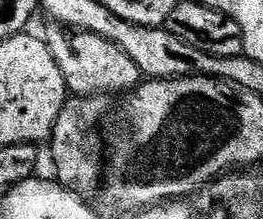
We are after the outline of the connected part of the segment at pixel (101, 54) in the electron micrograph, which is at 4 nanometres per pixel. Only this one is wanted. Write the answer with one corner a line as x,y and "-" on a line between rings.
47,24
44,40
48,51
56,59
56,67
60,67
60,75
64,75
64,83
67,90
74,97
97,97
99,95
111,95
110,93
122,93
138,88
144,74
138,70
136,63
116,47
116,43
108,43
108,39
100,39
98,35
91,33
75,32
73,36
61,25

